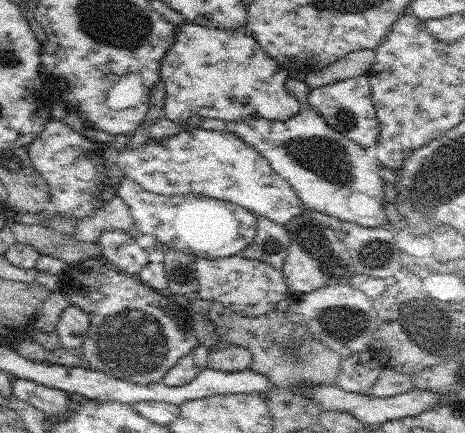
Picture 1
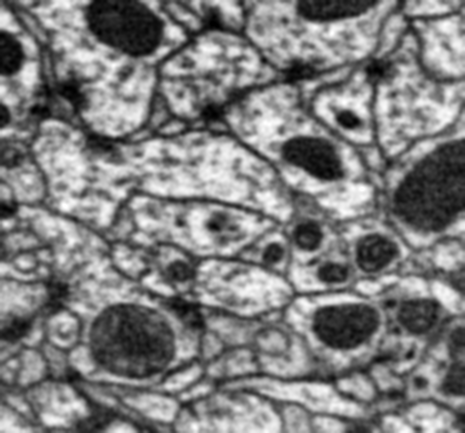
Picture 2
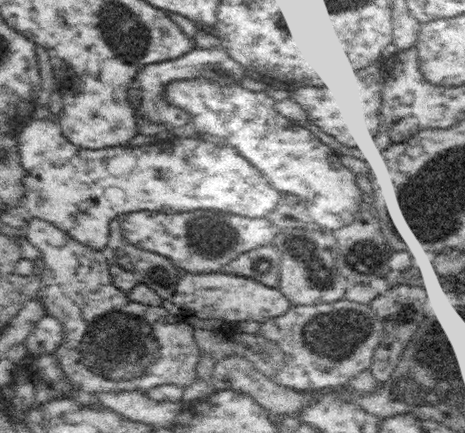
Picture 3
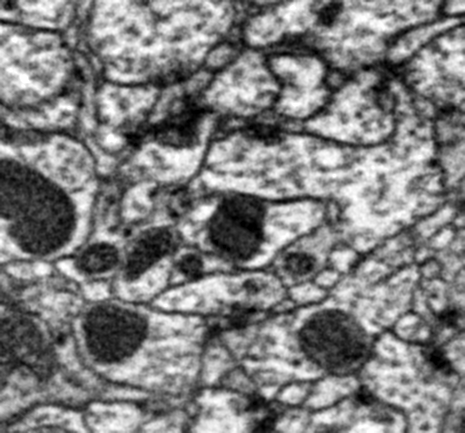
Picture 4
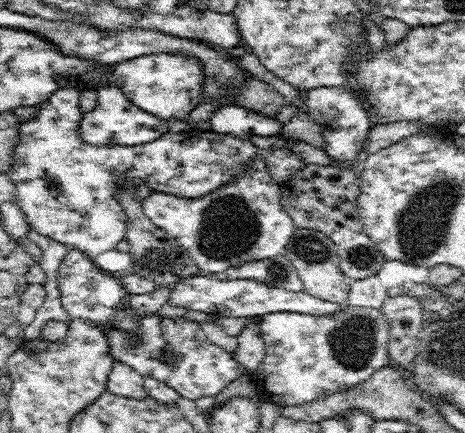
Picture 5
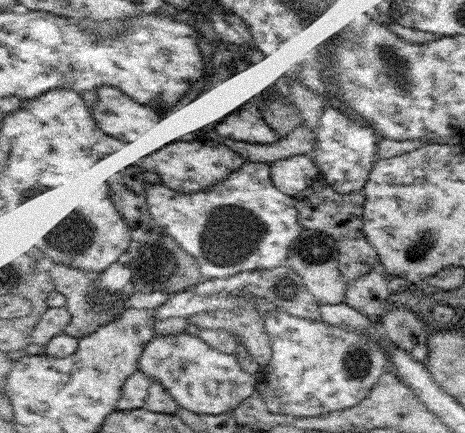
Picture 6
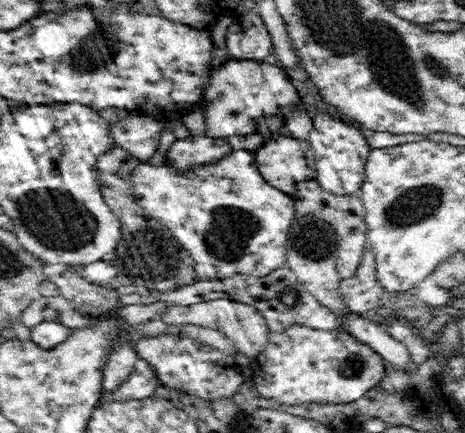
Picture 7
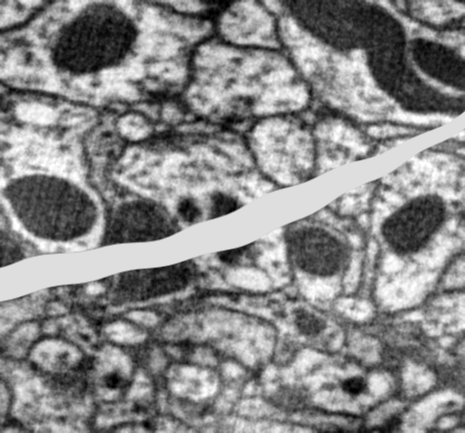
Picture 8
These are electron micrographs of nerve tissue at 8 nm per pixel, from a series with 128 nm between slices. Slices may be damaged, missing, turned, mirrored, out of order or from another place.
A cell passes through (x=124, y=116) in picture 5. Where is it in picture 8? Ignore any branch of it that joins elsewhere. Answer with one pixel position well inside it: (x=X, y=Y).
(x=135, y=127)

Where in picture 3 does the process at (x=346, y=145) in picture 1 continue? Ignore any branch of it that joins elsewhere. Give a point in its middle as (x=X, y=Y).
(x=287, y=151)

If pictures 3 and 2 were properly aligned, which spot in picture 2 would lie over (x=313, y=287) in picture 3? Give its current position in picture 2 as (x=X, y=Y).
(x=323, y=281)

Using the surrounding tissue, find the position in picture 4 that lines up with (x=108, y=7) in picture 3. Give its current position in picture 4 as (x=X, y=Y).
(x=347, y=2)

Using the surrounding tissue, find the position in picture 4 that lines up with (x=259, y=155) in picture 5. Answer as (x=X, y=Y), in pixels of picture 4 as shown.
(x=205, y=155)

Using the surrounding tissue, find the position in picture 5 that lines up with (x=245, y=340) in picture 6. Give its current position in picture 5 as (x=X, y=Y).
(x=240, y=334)

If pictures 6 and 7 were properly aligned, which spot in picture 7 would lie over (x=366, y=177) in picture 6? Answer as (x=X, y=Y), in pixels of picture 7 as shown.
(x=359, y=168)

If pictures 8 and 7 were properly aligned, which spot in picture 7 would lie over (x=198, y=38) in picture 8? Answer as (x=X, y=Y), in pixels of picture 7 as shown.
(x=202, y=50)

